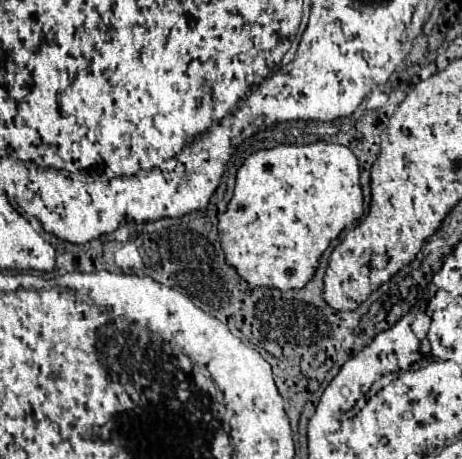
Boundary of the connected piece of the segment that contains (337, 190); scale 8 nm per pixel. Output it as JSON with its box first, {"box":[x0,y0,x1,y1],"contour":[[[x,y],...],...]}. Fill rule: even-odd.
{"box":[220,143,362,291],"contour":[[[312,143],[312,145],[278,145],[274,149],[266,149],[266,151],[258,151],[254,155],[250,155],[244,165],[240,167],[238,175],[236,175],[236,189],[234,189],[234,197],[228,203],[228,209],[224,215],[220,215],[220,239],[222,239],[222,249],[226,251],[226,261],[238,271],[238,275],[242,275],[250,287],[278,287],[280,291],[288,291],[290,287],[304,287],[306,279],[310,279],[310,275],[314,275],[314,267],[318,265],[320,255],[326,251],[326,247],[330,245],[330,241],[334,237],[338,237],[338,233],[348,227],[352,221],[356,221],[362,215],[362,189],[360,189],[360,169],[358,169],[358,159],[356,155],[344,147],[344,145],[332,145],[332,143]]]}

